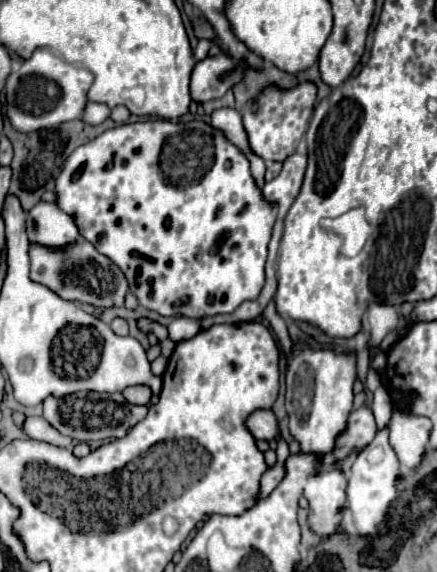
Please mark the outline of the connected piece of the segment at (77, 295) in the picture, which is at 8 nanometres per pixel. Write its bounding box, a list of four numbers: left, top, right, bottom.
[30,240,128,308]

